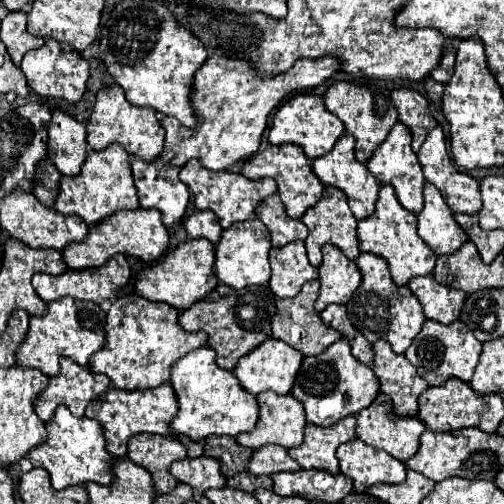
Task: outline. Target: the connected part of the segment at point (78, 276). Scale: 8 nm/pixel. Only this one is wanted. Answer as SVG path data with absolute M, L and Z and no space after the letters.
M115 255L107 261L107 265L99 267L99 269L81 269L81 271L73 271L69 269L67 273L63 275L57 275L57 277L51 277L51 275L45 275L45 273L37 273L33 277L33 287L37 291L37 295L45 301L45 303L51 303L51 301L57 301L61 297L73 297L73 299L85 299L85 301L93 301L93 303L103 303L107 299L115 299L117 293L129 285L131 281L131 265L127 261L125 255Z

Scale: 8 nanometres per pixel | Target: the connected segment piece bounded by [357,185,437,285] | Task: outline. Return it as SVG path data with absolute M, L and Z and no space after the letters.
M391 185L381 187L375 213L359 221L357 235L361 241L361 251L387 259L391 277L397 285L407 285L417 275L429 275L435 267L435 253L431 251L431 247L427 247L427 243L423 243L417 233L417 215L399 205L399 199Z

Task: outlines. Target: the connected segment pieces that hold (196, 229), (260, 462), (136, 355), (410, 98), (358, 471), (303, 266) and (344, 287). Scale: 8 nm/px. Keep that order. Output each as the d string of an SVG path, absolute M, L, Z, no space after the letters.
M195 211L187 223L185 223L185 229L189 233L189 237L205 237L209 239L211 243L219 243L221 239L221 225L219 225L219 219L213 211Z
M263 445L253 451L249 471L253 475L273 475L279 471L299 471L301 465L289 457L285 447Z
M137 293L117 297L107 313L107 343L91 357L89 369L111 379L115 389L149 389L169 383L171 369L189 351L207 345L205 331L187 333L179 325L179 311L167 303L149 301Z
M403 87L403 89L395 89L391 93L391 99L397 107L399 121L405 123L413 133L413 149L419 151L419 147L423 145L429 131L437 125L433 113L429 109L427 97L415 89Z
M361 439L343 443L337 449L341 473L353 479L357 493L365 493L375 483L401 483L405 479L405 463L389 453L375 449Z
M303 241L275 247L271 251L271 269L269 287L281 299L295 297L305 283L317 279L317 267L309 263Z
M323 245L323 263L319 267L321 291L315 311L321 313L329 303L345 305L361 285L361 271L335 245Z

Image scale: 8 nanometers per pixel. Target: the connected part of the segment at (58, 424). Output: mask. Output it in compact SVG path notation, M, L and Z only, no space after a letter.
M59 405L55 411L55 419L47 425L49 439L31 451L29 459L35 467L43 467L51 475L51 485L55 489L71 487L71 485L85 485L95 481L99 485L111 485L115 481L113 465L115 459L105 445L105 427L97 423L97 419L89 417L75 417L67 407Z

